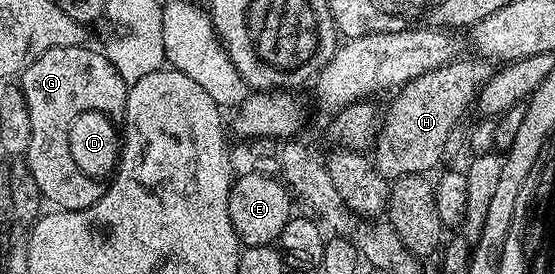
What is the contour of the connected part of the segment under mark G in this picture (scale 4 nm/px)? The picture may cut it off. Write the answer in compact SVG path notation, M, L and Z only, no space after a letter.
M87 44L49 48L33 64L23 69L21 75L23 99L29 108L29 148L25 161L37 188L52 207L61 210L84 210L101 200L104 183L85 176L69 153L69 128L81 112L101 112L112 116L122 115L127 109L129 85L104 51L90 50Z

